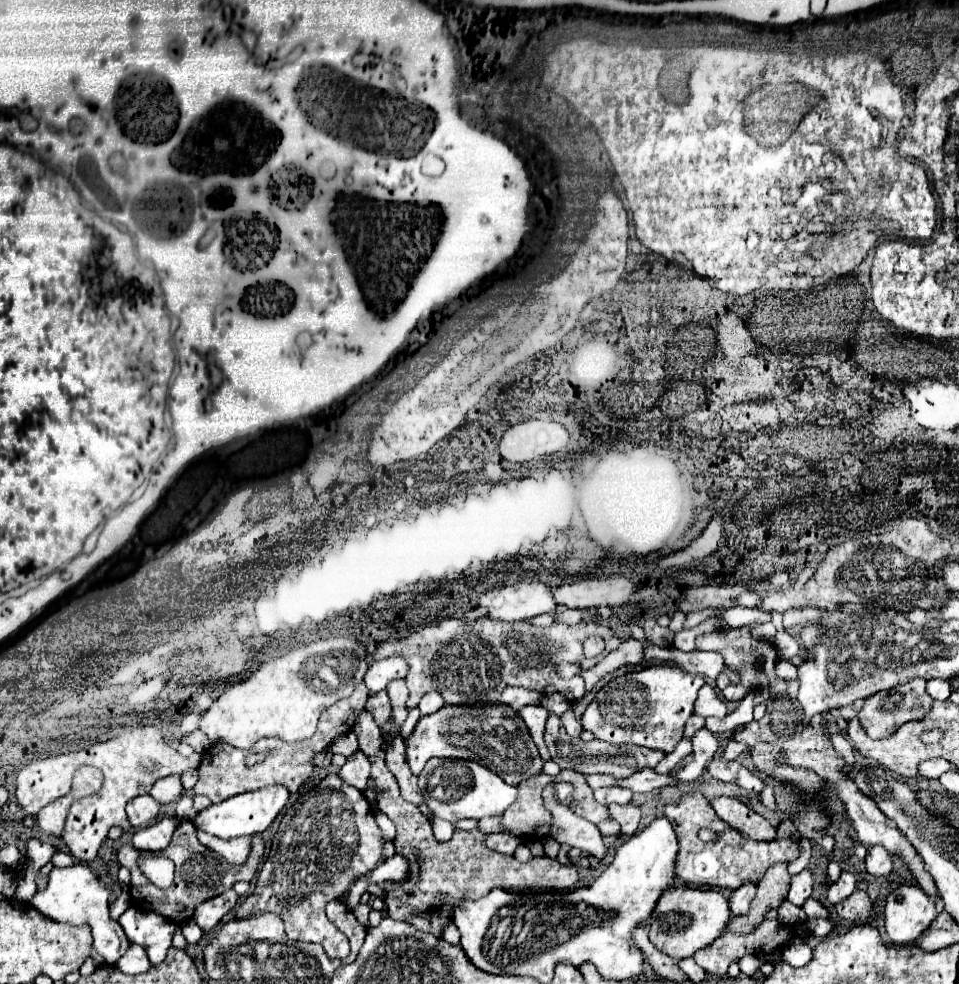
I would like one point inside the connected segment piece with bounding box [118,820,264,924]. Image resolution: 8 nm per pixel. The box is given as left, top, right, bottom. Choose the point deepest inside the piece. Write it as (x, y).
(196, 878)

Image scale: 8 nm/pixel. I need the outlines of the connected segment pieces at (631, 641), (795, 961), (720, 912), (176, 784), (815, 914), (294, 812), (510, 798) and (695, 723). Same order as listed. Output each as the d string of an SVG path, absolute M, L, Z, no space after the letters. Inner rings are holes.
M624 638L622 644L610 652L606 658L602 658L594 668L586 670L584 682L586 682L586 692L590 692L598 680L602 680L608 672L620 668L620 666L628 666L628 664L640 664L644 660L644 642L636 640L636 638Z
M794 936L792 942L788 942L782 950L782 958L784 962L790 962L792 966L804 966L810 962L812 958L812 948L806 944L804 938L800 936ZM790 944L790 946L788 946Z
M674 886L660 896L660 904L650 918L650 942L670 958L682 960L694 956L696 950L710 946L730 922L730 904L728 898L718 888L702 890L690 886Z
M166 776L166 778L160 778L158 782L154 782L150 796L160 804L170 804L182 796L182 790L184 788L180 784L180 776Z
M808 898L808 900L804 902L802 910L806 912L808 918L828 918L828 910L824 908L824 904L818 902L818 900L814 900L814 898Z
M328 774L318 786L314 786L310 792L306 792L294 806L286 810L286 814L280 820L278 832L274 836L274 844L270 848L270 854L258 874L254 892L248 894L238 910L236 918L250 918L264 912L276 912L284 920L286 934L290 940L298 942L314 942L324 946L326 954L330 958L346 958L350 954L348 938L326 918L324 908L330 900L344 900L350 886L362 878L364 874L372 872L376 864L382 860L380 850L384 846L384 838L380 834L380 828L376 826L374 812L366 800L366 796L356 790L354 786L340 780L340 776Z
M430 758L418 778L426 778L420 792L422 792L424 802L428 804L430 812L436 818L442 818L448 822L456 822L460 818L482 820L488 816L500 816L518 798L516 786L506 784L492 770L488 770L476 762L470 762L470 760Z
M692 714L692 716L690 716L690 720L686 722L684 736L686 736L686 738L692 738L692 736L694 736L694 732L696 732L696 730L700 730L702 726L704 726L704 718L702 718L702 716L696 716L696 714Z

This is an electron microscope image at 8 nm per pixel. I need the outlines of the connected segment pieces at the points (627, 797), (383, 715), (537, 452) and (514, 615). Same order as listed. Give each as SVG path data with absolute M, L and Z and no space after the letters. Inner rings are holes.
M606 786L606 788L598 788L594 792L594 798L596 802L600 804L628 804L632 800L634 792L630 788L624 788L624 786Z
M382 690L382 692L378 692L376 696L368 698L366 708L368 708L370 714L376 718L376 724L378 724L378 726L382 726L382 724L392 716L392 706L390 706L390 700L388 700L386 690Z
M526 420L502 436L500 454L510 462L528 462L544 454L554 454L570 442L568 430L558 422Z
M520 582L514 586L492 588L480 596L478 604L490 610L490 618L506 622L530 620L534 616L556 610L552 590L542 582Z

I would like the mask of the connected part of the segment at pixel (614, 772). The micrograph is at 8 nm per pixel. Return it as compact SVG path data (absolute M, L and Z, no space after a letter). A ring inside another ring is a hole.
M556 714L548 716L548 724L544 730L544 742L550 750L552 760L560 768L572 768L572 770L578 770L586 776L588 774L608 774L614 778L628 778L642 768L654 768L662 758L666 758L666 754L660 750L650 750L650 748L640 748L640 746L612 746L612 744L600 742L600 740L584 742L582 738L572 740L566 734L566 730L564 730L564 726Z

